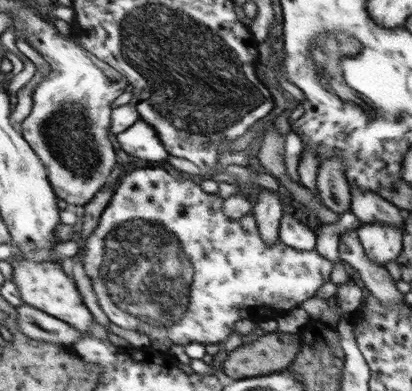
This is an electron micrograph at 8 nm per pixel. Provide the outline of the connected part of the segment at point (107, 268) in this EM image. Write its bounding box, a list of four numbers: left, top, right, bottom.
[84,167,334,346]

